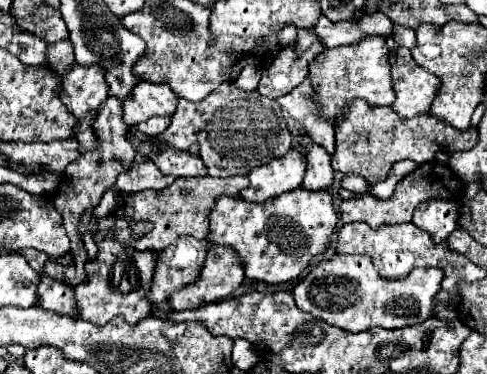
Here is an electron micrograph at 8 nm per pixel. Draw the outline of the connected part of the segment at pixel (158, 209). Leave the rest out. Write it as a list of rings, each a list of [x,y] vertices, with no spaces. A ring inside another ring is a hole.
[[[233,176],[233,178],[177,178],[169,188],[165,190],[143,190],[137,194],[119,194],[115,216],[119,218],[113,236],[119,242],[129,242],[137,250],[163,250],[177,242],[181,236],[193,236],[199,240],[207,240],[209,234],[209,212],[213,210],[219,196],[229,198],[241,198],[241,190],[249,186],[247,176]],[[131,220],[151,220],[155,222],[155,228],[145,234],[143,238],[135,240],[133,232],[129,230]]]

